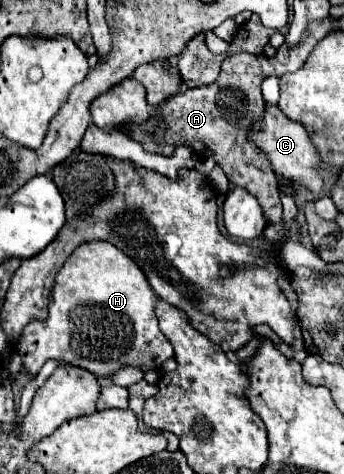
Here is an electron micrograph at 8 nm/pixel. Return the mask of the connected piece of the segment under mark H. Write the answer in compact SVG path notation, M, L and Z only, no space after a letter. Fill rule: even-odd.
M85 241L65 261L55 277L45 321L29 321L19 337L23 367L37 375L49 359L81 365L97 377L111 377L123 367L139 367L143 373L173 355L155 317L157 295L143 271L123 251L107 241Z

